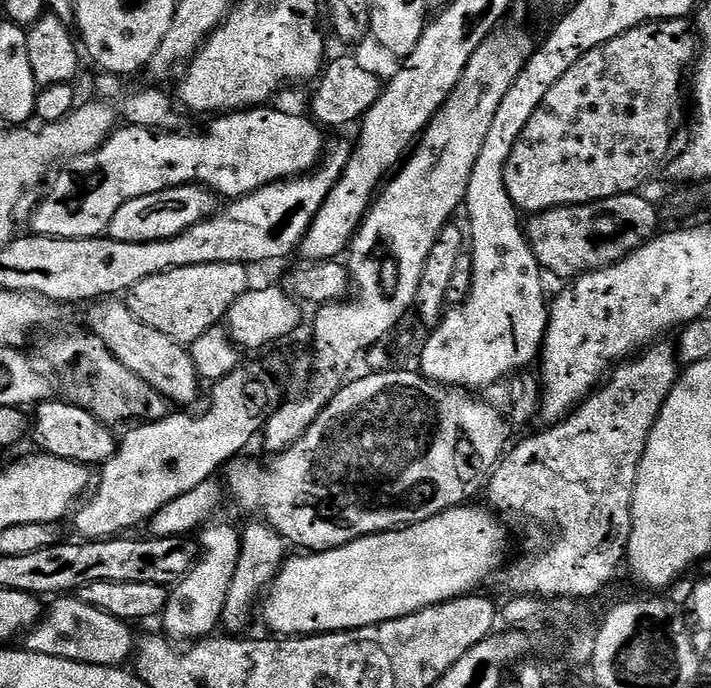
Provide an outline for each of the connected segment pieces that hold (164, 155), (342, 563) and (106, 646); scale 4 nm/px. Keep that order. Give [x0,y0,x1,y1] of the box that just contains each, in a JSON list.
[[31,106,326,240],[262,502,509,638],[23,594,137,668]]

